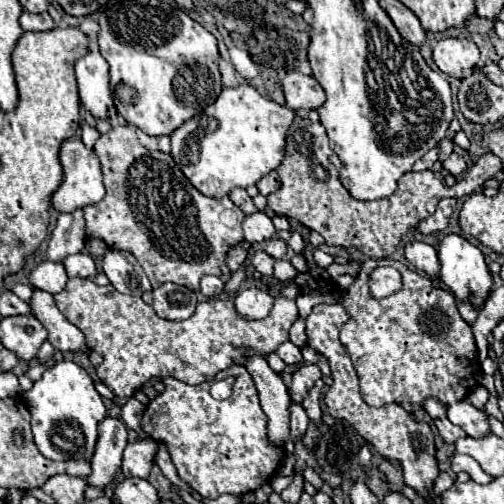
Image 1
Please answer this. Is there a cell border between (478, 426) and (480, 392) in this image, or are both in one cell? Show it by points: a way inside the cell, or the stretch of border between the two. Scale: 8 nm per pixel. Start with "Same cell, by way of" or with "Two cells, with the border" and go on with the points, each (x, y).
Two cells, with the border (466, 399), (467, 402), (470, 402), (470, 404), (475, 405), (476, 408), (484, 410)

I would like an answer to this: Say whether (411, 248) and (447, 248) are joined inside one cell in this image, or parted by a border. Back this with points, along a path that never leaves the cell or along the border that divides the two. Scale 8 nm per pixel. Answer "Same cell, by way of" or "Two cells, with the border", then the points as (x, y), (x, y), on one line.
Two cells, with the border (435, 246), (437, 250), (438, 260), (440, 263), (440, 271), (438, 278)

